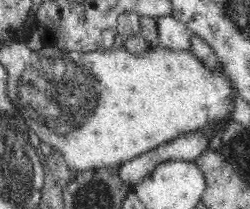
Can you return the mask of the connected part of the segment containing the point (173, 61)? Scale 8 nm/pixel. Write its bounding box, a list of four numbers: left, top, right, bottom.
[33,45,233,171]

